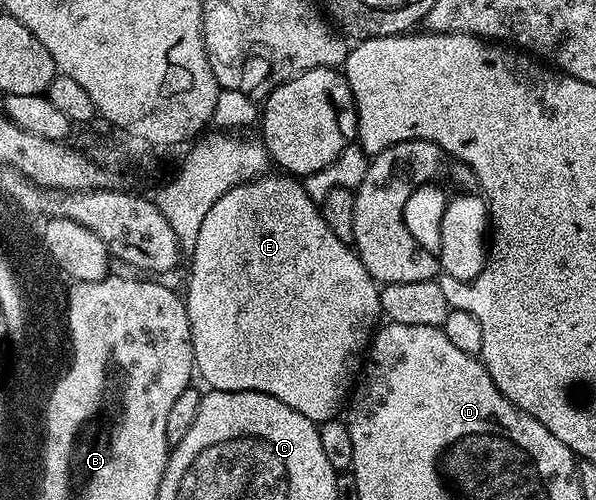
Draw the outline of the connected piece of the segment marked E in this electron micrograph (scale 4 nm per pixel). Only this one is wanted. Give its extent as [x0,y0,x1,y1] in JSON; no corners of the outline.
[186,171,381,423]

